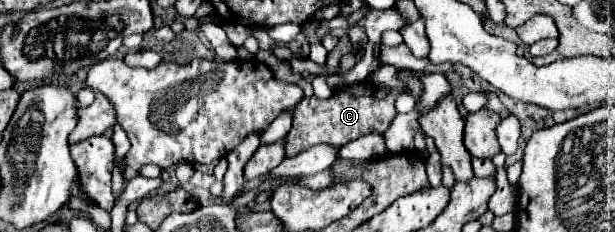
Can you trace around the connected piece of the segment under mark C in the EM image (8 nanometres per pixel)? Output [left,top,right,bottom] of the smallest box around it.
[285,82,404,158]

